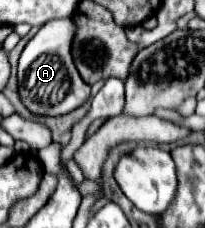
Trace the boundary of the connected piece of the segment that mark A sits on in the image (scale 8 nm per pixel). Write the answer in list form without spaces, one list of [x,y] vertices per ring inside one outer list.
[[[73,18],[49,20],[49,24],[45,24],[25,46],[19,58],[17,78],[19,78],[19,96],[31,112],[45,114],[45,116],[61,116],[79,108],[89,100],[91,88],[81,80],[71,58],[73,34],[75,34]]]

